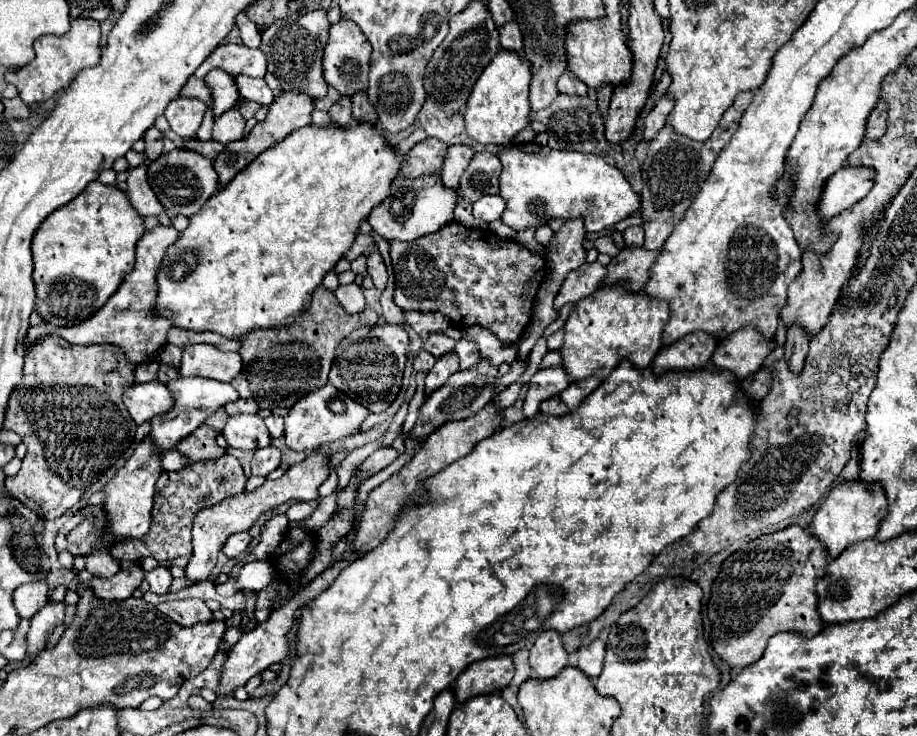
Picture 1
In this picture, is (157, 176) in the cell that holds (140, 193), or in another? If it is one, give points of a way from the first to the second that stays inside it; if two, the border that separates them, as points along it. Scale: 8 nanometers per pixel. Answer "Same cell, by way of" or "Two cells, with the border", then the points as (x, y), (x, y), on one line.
Two cells, with the border (146, 164), (149, 187), (152, 188), (154, 194), (156, 195), (156, 198), (160, 201), (160, 204), (164, 206), (165, 210)

